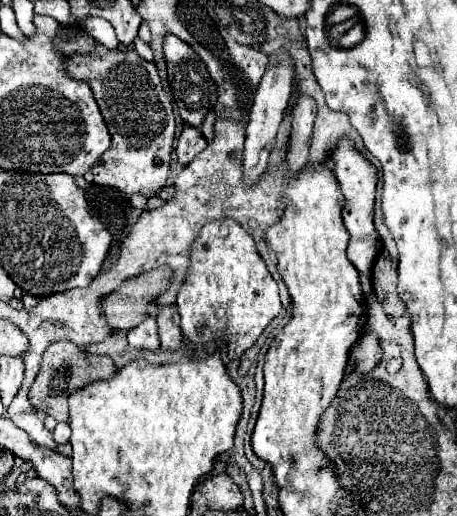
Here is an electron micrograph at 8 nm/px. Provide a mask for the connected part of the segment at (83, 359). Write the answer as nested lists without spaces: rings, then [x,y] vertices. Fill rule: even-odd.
[[[71,341],[51,343],[43,353],[39,375],[29,389],[29,401],[35,409],[39,409],[47,415],[53,415],[57,421],[67,421],[69,419],[67,397],[73,391],[77,391],[77,389],[81,389],[81,387],[97,381],[97,379],[113,377],[115,371],[117,371],[117,367],[111,361],[111,357],[107,357],[107,355],[91,355],[87,351],[77,349],[77,345]]]

